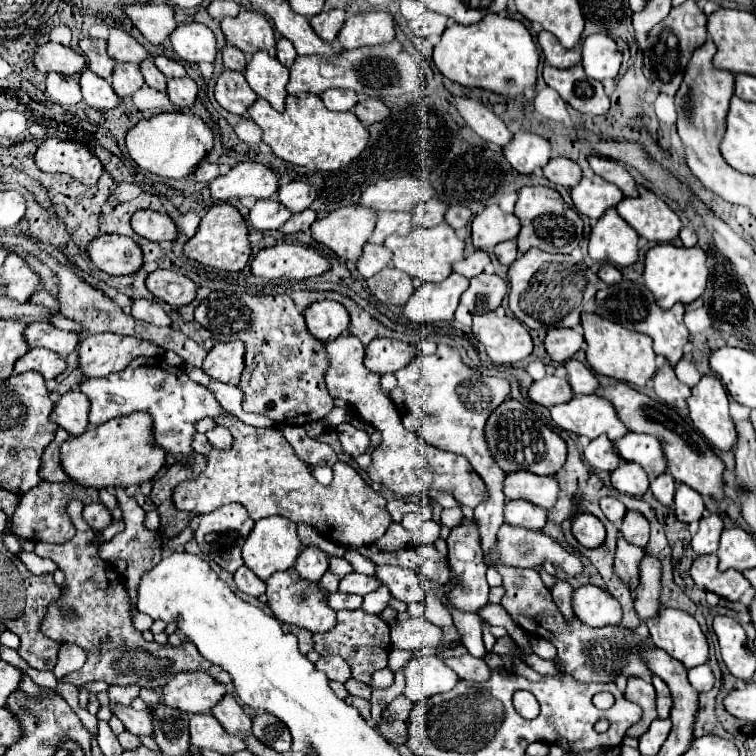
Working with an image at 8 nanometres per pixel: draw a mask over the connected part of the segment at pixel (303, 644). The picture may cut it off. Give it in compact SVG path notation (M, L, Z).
M287 626L287 632L295 634L297 640L299 640L299 650L301 654L307 654L313 650L313 638L311 638L311 632L305 630L305 628L299 628L299 626Z

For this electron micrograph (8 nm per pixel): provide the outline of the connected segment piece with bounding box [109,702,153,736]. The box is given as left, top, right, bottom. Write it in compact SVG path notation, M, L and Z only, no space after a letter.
M109 702L109 710L113 716L117 716L123 722L125 730L129 730L131 734L135 734L135 736L141 736L141 734L151 736L153 734L153 722L151 722L149 708L143 712L137 712L131 706L121 706L121 704Z

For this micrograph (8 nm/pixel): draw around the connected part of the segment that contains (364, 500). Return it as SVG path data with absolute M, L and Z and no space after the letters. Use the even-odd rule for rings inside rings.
M233 414L215 416L213 420L231 430L233 446L229 450L211 448L205 456L207 468L197 478L181 482L175 488L173 502L179 510L203 514L223 504L239 502L247 508L253 520L279 514L297 524L309 524L317 528L319 534L333 538L343 546L369 546L391 526L393 520L385 510L387 500L377 494L349 464L337 462L333 468L333 482L323 486L311 476L307 464L297 458L281 430L253 428Z

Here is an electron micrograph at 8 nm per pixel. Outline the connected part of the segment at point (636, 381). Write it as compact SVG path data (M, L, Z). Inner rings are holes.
M581 314L581 326L587 342L587 362L597 374L615 378L625 384L633 384L637 388L643 388L647 380L653 378L657 366L653 340L647 334L631 332L607 318L601 318L599 314Z

